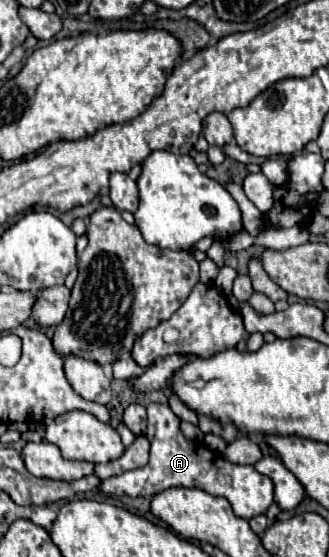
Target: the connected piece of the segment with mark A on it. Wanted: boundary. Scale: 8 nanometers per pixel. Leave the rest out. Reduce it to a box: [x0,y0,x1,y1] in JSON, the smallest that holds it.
[101,404,273,518]

